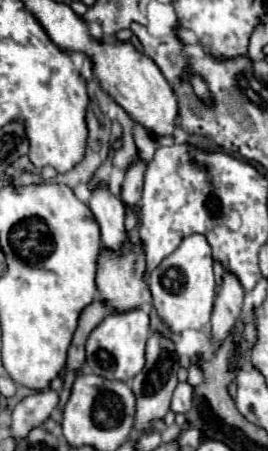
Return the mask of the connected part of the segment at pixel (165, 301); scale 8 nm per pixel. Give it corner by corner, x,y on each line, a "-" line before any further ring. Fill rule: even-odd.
189,235
181,245
161,261
161,265
149,275
149,289
153,295
153,307
173,333
185,329
201,329
211,321
215,303
215,279
213,279
213,253
205,235

